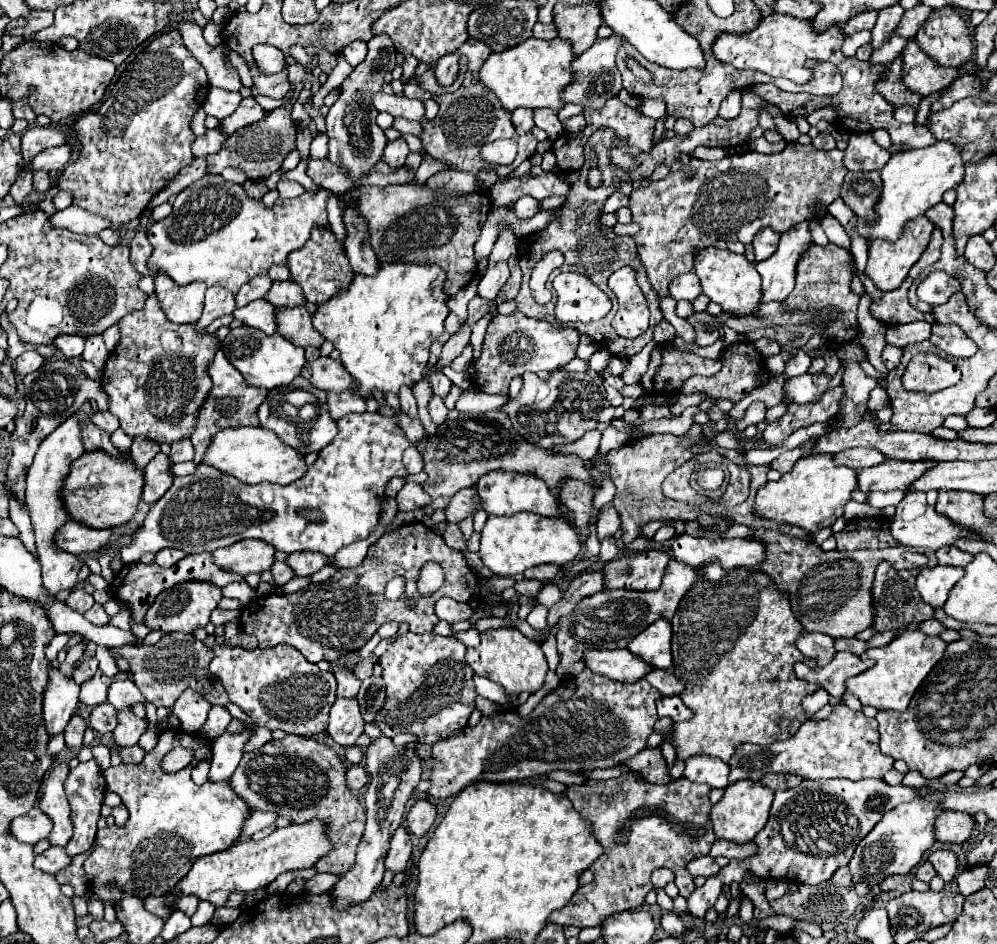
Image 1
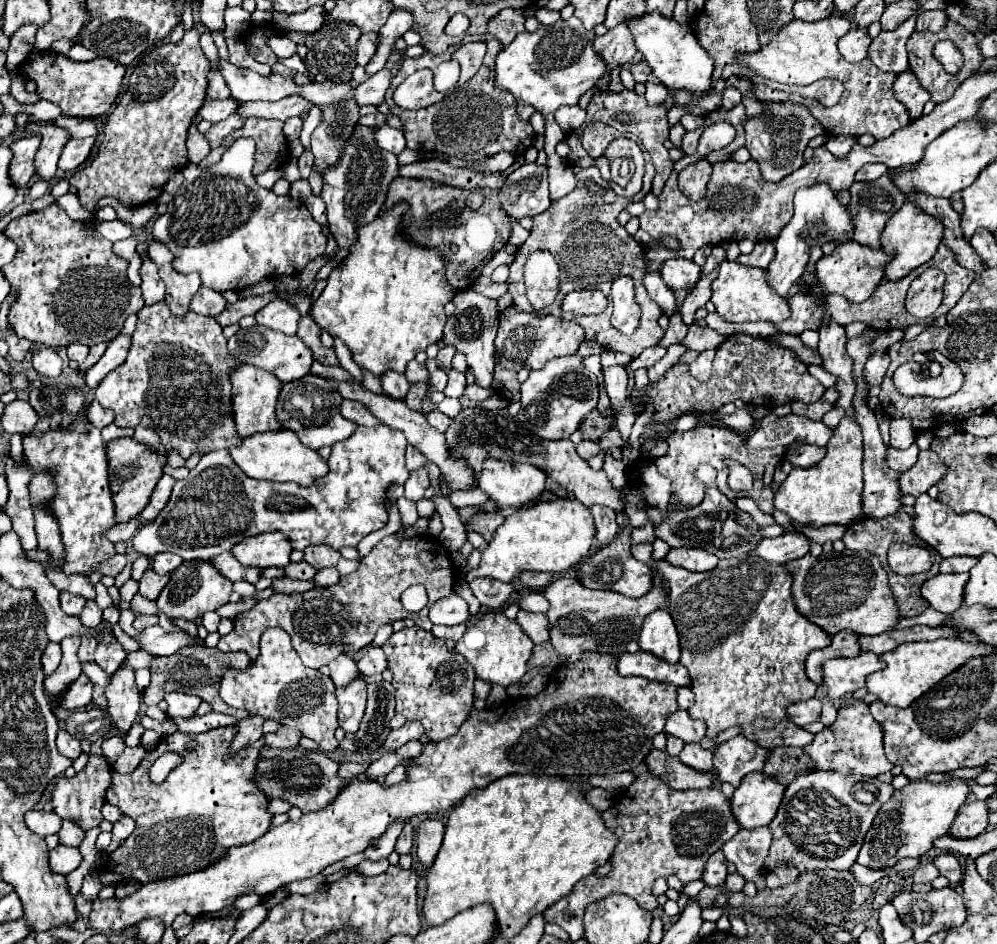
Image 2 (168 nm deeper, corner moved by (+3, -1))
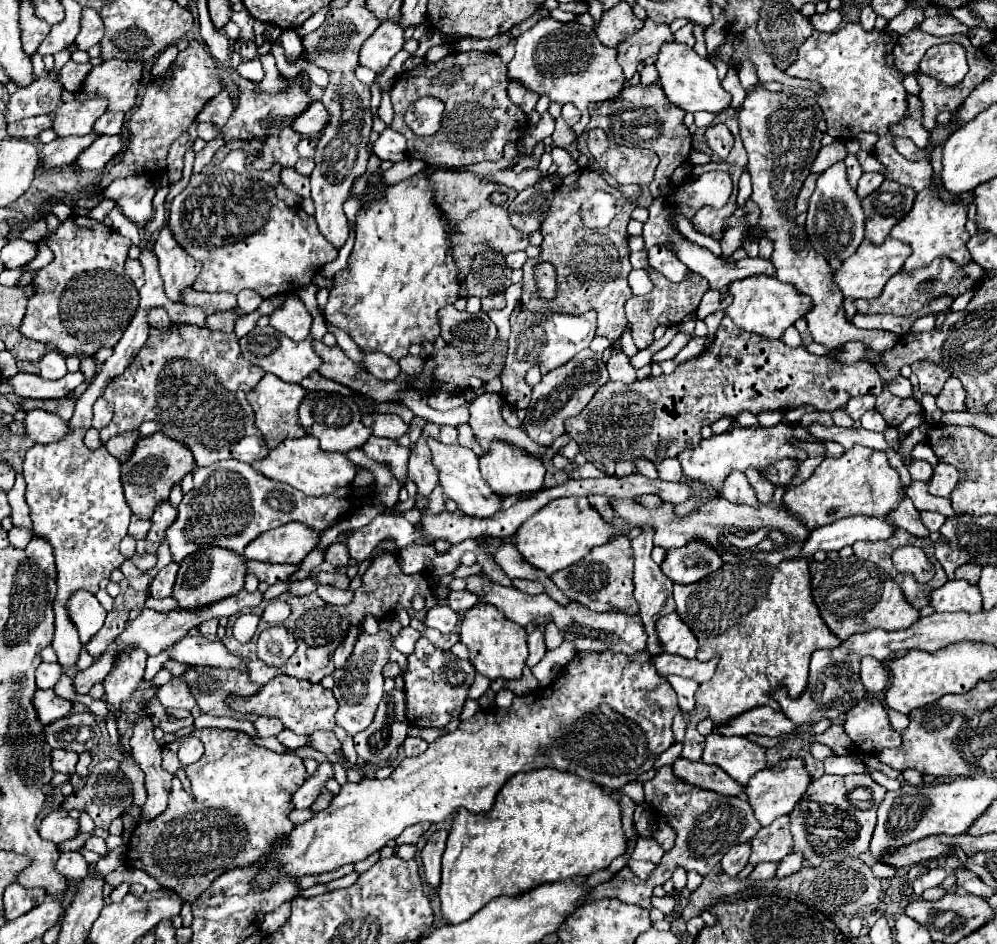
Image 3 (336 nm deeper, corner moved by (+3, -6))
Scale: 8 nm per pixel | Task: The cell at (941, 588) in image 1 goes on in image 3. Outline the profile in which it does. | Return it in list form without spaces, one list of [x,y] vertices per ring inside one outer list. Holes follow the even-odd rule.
[[[949,580],[931,592],[929,604],[935,612],[979,612],[981,594],[979,588],[967,580]]]

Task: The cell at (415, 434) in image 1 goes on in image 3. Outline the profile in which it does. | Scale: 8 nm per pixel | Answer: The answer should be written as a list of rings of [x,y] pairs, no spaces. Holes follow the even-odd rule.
[[[427,438],[427,446],[433,454],[433,466],[439,472],[439,484],[443,488],[443,494],[451,500],[457,502],[457,508],[465,514],[471,516],[491,516],[499,510],[501,504],[501,496],[493,494],[493,490],[487,486],[487,482],[481,478],[479,474],[479,456],[463,446],[455,446],[455,444],[443,444],[439,440]]]

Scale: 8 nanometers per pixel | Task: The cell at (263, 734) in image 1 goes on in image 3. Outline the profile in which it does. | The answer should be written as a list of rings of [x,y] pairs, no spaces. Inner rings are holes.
[[[319,730],[319,732],[313,732],[309,736],[309,740],[311,740],[311,748],[315,748],[315,750],[319,750],[323,754],[333,754],[335,750],[341,748],[341,744],[339,744],[339,740],[335,738],[333,732]]]

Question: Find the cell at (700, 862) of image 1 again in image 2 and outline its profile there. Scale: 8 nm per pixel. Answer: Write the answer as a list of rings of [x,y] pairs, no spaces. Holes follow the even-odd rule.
[[[717,851],[707,861],[707,867],[705,867],[705,873],[703,873],[703,881],[707,885],[715,887],[715,885],[723,885],[725,877],[727,877],[727,859],[725,859],[723,851]]]

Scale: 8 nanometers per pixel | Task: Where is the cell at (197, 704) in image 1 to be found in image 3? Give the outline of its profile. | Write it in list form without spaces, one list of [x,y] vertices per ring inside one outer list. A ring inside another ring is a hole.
[[[173,678],[171,682],[163,684],[157,692],[157,698],[165,708],[181,708],[191,710],[195,706],[195,698],[191,696],[187,684],[181,678]]]

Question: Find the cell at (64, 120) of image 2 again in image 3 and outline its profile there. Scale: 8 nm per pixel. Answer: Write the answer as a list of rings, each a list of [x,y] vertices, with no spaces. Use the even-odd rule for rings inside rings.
[[[117,112],[117,114],[103,114],[101,118],[97,118],[95,126],[93,126],[93,132],[105,136],[105,134],[119,134],[121,128],[123,128],[123,118],[125,114],[123,112]]]

